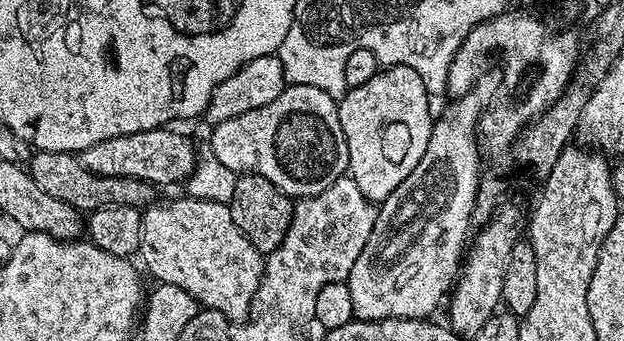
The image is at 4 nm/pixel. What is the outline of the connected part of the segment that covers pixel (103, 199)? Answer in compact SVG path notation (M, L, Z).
M40 150L33 155L35 158L28 163L32 180L48 196L56 196L56 200L64 200L64 204L72 204L80 212L93 212L100 206L136 206L145 208L156 202L153 182L136 180L135 178L113 178L97 174L86 168L81 157L60 150Z

